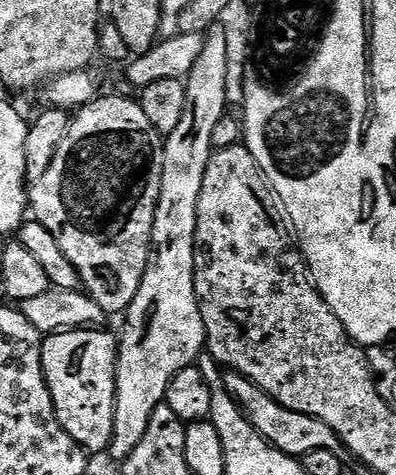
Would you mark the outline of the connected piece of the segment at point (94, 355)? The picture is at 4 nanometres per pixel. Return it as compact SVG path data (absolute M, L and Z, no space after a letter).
M94 327L90 328L76 328L73 332L57 332L51 335L48 335L46 339L43 341L43 373L45 374L45 378L47 379L47 389L49 390L49 394L53 398L53 410L57 414L57 422L61 422L61 426L65 430L65 434L69 434L69 438L73 438L73 442L77 442L82 446L82 448L88 454L95 454L95 452L103 452L106 453L108 449L111 447L111 439L113 438L113 414L115 413L115 365L117 363L117 340L113 335L110 336L107 332L99 332L103 330L96 330Z

